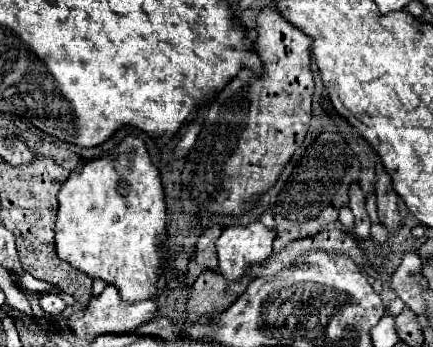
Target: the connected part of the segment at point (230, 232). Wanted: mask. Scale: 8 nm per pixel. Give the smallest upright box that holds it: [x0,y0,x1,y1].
[217,221,275,281]

